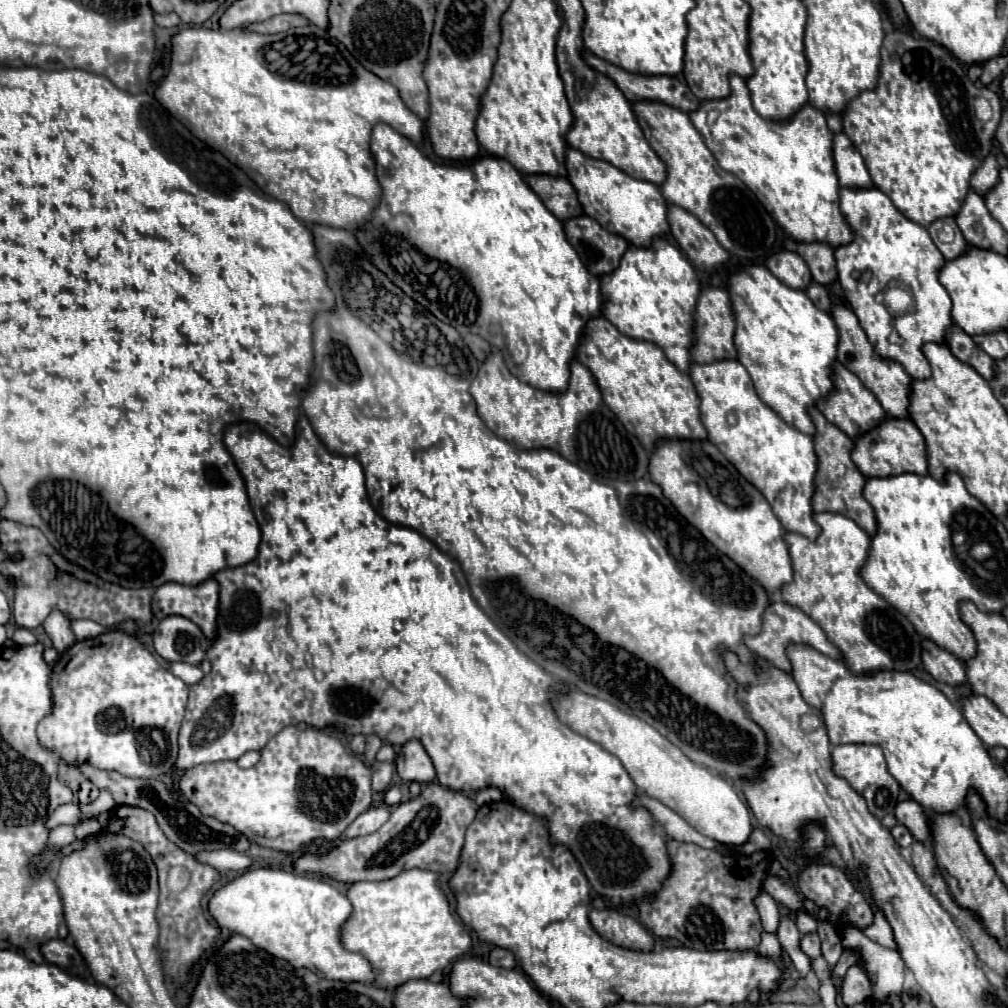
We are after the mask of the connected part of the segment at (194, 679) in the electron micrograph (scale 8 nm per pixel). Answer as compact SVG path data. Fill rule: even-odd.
M171 663L169 671L177 677L181 677L187 685L193 685L193 683L199 683L203 679L203 671L195 665L189 665L189 663Z

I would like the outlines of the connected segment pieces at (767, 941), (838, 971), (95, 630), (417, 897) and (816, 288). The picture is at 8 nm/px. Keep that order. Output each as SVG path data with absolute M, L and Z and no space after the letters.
M763 931L763 935L761 935L759 951L761 951L761 955L767 955L771 959L781 959L781 955L783 955L783 949L781 949L781 945L777 941L777 935L767 933L767 931Z
M845 949L845 951L843 951L843 955L841 955L837 967L833 969L833 975L835 975L835 987L837 987L837 989L841 987L841 979L845 977L847 969L849 969L851 965L855 965L859 959L861 959L861 953L859 953L859 951L855 951L855 949Z
M77 619L77 621L71 621L71 629L75 633L75 637L81 641L81 639L89 639L89 637L97 637L105 631L111 631L115 627L101 627L99 623L95 621L89 621L89 619Z
M413 869L413 871L403 871L401 875L387 881L373 881L373 883L359 881L349 887L347 897L353 903L353 915L343 925L341 941L347 951L361 953L363 957L369 959L377 977L375 981L377 987L393 991L405 981L427 979L435 971L451 967L457 959L461 959L473 949L473 939L469 935L469 929L453 917L447 897L439 885L439 875L433 871Z
M811 281L809 287L805 289L805 293L809 295L809 299L813 299L813 303L817 303L817 307L821 307L821 311L829 311L831 309L831 299L827 297L827 291L823 285Z

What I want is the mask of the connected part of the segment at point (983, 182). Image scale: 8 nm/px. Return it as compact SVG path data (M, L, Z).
M987 155L987 157L981 161L981 167L977 167L977 171L973 173L971 187L973 187L979 195L985 195L991 187L995 187L997 181L999 181L999 163L997 163L995 155Z

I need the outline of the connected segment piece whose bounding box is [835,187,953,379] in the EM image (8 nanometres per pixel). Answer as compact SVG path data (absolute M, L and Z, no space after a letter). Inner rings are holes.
M841 187L839 199L841 199L841 213L845 215L849 227L855 231L855 239L851 243L835 247L837 273L839 273L839 283L843 287L845 299L849 301L853 313L857 315L877 355L901 363L913 379L927 379L931 375L931 369L927 359L921 353L921 347L929 341L941 343L945 339L945 329L953 323L951 297L937 279L937 273L943 267L945 259L941 251L935 247L935 243L931 241L927 229L903 217L893 207L893 201L877 187L865 187L865 189ZM857 269L871 271L871 279L869 281L855 279L853 271ZM889 281L899 281L905 287L909 287L915 299L915 311L901 315L899 323L895 323L895 319L891 321L891 315L887 313L885 305L875 301L875 295L881 293ZM891 323L893 327L895 325L899 327L899 335L903 339L901 345L889 343Z

